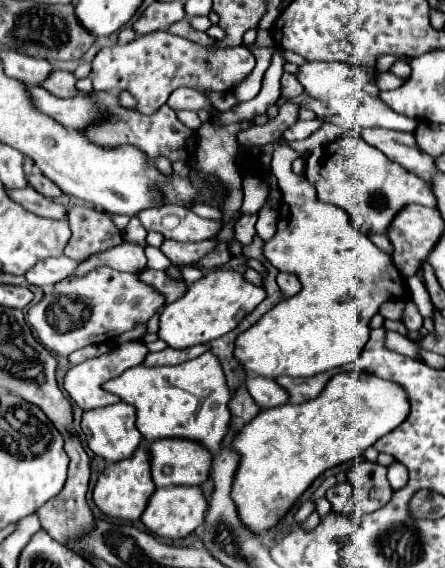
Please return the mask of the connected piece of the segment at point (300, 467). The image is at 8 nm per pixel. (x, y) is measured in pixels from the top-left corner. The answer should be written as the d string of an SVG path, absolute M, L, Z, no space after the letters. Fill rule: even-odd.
M365 372L335 374L323 392L305 404L281 404L277 408L261 410L247 426L235 434L229 444L229 448L239 454L239 464L231 486L231 500L235 502L241 524L255 536L265 536L289 514L289 510L297 504L301 494L311 486L315 478L341 462L355 460L369 446L373 446L375 440L395 430L407 418L407 414L409 402L403 388L395 382L381 380Z

